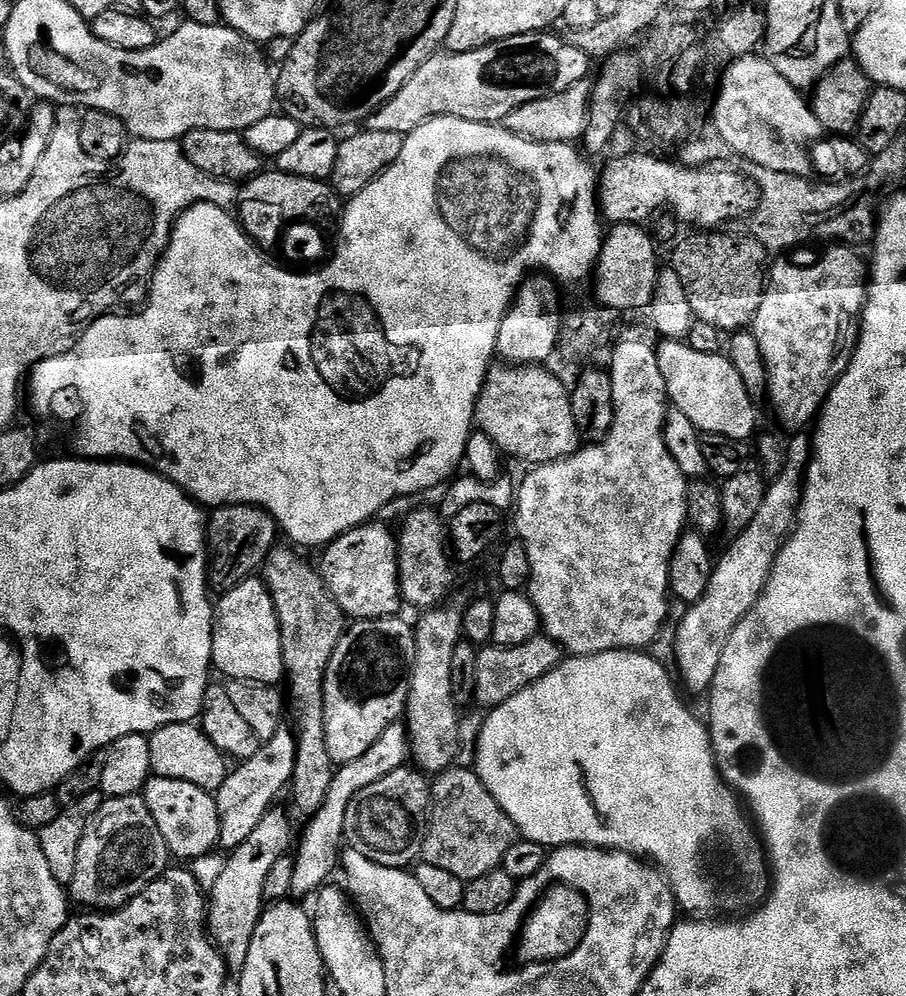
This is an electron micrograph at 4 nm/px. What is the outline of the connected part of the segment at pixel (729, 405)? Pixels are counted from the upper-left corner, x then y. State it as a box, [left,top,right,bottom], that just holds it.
[655,339,756,442]

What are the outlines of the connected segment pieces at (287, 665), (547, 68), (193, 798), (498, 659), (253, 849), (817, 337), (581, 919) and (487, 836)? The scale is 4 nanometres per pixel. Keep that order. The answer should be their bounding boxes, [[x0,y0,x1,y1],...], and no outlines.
[[262,546,346,818],[366,31,590,134],[142,775,220,860],[475,634,562,710],[208,806,294,970],[754,246,870,434],[516,885,588,964],[423,766,518,882]]

